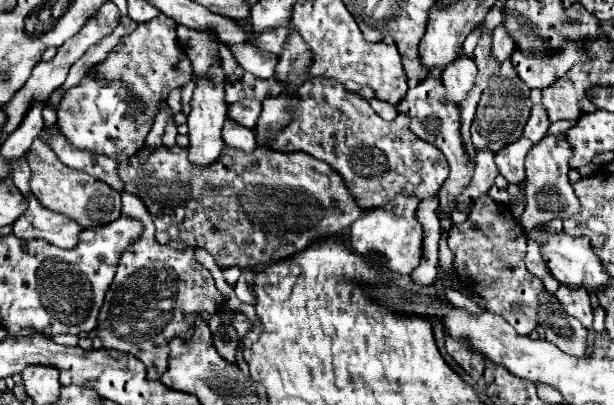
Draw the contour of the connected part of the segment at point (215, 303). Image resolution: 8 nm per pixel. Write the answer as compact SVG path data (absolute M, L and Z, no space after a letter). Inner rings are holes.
M122 194L122 214L142 220L146 230L140 240L122 254L114 282L106 292L96 330L104 348L138 356L148 370L148 380L160 380L160 376L168 370L170 340L192 340L196 316L208 322L210 316L224 308L226 300L218 292L212 274L194 258L192 248L174 250L156 242L152 214L144 208L144 200L140 200L140 196ZM122 326L138 340L122 340Z

